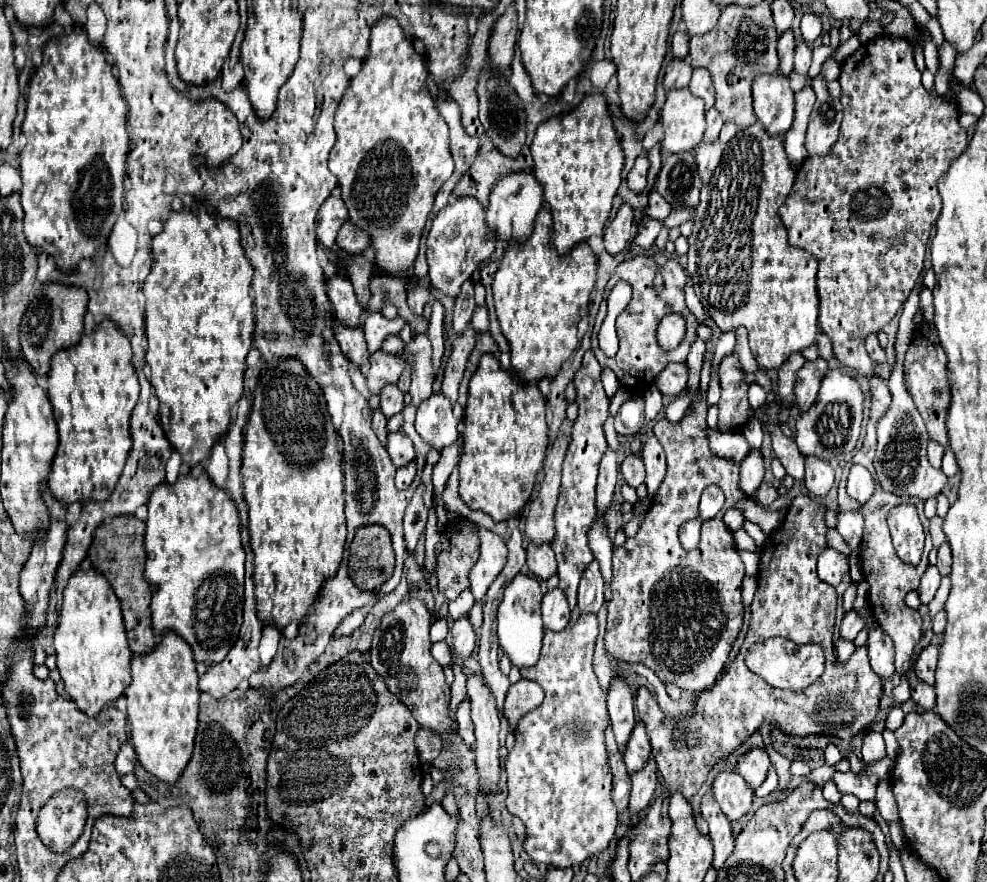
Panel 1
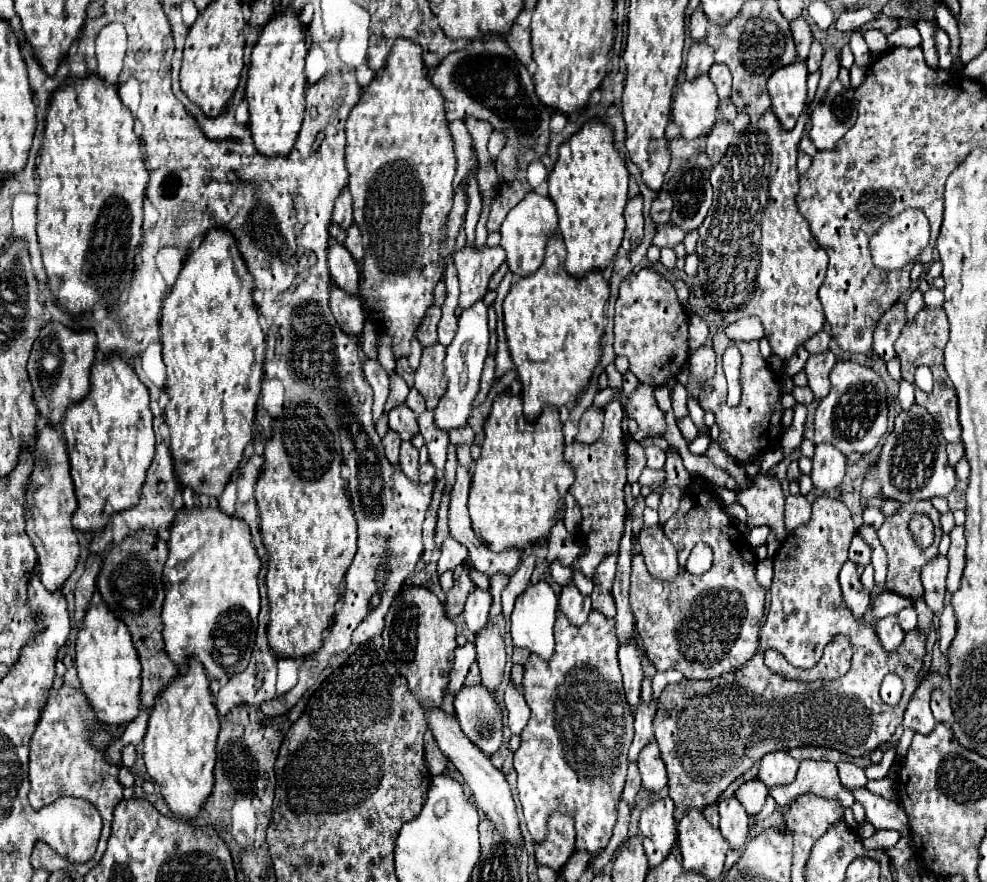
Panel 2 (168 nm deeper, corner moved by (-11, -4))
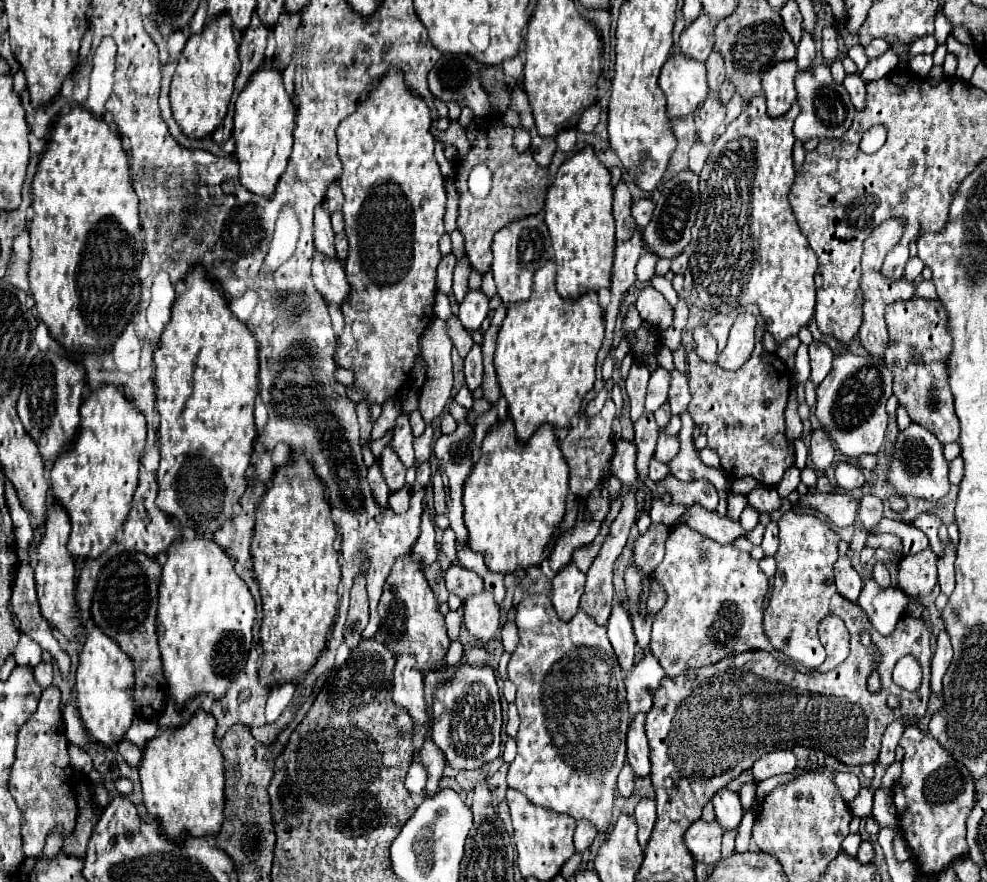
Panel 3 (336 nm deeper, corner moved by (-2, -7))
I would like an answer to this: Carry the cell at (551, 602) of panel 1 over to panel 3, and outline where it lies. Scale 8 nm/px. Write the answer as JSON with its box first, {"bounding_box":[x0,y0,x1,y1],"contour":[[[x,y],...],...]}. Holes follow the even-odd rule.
{"bounding_box":[552,563,586,621],"contour":[[[568,563],[564,569],[560,569],[552,581],[552,603],[562,621],[570,621],[576,611],[580,597],[584,593],[586,575],[574,567],[574,563]]]}

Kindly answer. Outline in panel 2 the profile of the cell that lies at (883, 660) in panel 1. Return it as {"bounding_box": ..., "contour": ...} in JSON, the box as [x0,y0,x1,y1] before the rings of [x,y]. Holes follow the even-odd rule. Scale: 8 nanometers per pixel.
{"bounding_box":[875,616,905,654],"contour":[[[887,616],[887,618],[879,620],[879,624],[875,624],[875,630],[877,630],[877,636],[879,636],[885,652],[889,652],[889,654],[893,654],[899,648],[899,644],[903,642],[903,636],[905,636],[903,628],[897,622],[897,616]]]}

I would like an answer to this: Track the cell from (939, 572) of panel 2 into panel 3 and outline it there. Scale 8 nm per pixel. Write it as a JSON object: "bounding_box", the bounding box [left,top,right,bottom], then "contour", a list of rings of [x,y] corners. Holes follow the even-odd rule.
{"bounding_box":[896,547,938,597],"contour":[[[930,547],[914,555],[906,555],[898,563],[896,589],[904,591],[910,597],[928,597],[936,585],[936,563],[938,557]]]}

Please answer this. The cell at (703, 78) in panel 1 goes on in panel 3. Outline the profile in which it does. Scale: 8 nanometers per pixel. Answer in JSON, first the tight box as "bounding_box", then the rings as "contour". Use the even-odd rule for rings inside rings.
{"bounding_box":[706,51,724,93],"contour":[[[712,51],[710,57],[706,59],[706,69],[708,69],[708,87],[712,93],[718,93],[722,81],[724,81],[724,59],[720,53]]]}

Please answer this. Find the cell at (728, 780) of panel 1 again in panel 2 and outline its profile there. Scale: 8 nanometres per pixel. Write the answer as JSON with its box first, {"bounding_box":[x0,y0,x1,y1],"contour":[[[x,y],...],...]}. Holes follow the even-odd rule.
{"bounding_box":[735,780,769,816],"contour":[[[749,780],[743,786],[739,786],[739,790],[735,792],[735,798],[741,802],[741,806],[749,816],[755,816],[761,812],[767,794],[769,794],[769,788],[763,782]]]}

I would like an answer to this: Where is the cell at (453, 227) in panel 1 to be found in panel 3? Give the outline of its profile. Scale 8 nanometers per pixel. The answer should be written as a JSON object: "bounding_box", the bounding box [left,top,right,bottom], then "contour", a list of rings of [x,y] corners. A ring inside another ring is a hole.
{"bounding_box":[458,291,488,331],"contour":[[[468,291],[464,303],[460,305],[460,315],[458,319],[462,321],[466,331],[478,331],[488,315],[488,299],[482,291]]]}

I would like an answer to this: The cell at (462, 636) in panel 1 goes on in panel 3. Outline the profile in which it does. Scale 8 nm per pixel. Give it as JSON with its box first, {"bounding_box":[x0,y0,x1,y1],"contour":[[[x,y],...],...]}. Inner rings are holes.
{"bounding_box":[444,561,484,601],"contour":[[[460,561],[452,563],[446,573],[444,573],[444,581],[450,593],[456,593],[462,597],[462,601],[470,595],[476,595],[478,591],[484,591],[484,581],[478,573],[474,573],[472,569],[466,569],[464,565],[460,565]]]}

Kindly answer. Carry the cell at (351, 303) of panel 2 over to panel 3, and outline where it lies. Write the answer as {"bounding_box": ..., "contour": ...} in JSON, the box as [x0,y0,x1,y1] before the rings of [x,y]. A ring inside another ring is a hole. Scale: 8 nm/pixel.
{"bounding_box":[312,253,350,307],"contour":[[[314,253],[314,263],[312,263],[312,279],[318,289],[318,293],[328,301],[336,303],[338,307],[342,305],[342,299],[350,293],[350,285],[344,275],[344,267],[340,259],[326,257],[322,253]]]}

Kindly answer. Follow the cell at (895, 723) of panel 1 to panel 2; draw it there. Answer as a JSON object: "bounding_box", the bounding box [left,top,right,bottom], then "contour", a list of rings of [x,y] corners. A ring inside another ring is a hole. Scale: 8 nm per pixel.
{"bounding_box":[865,748,897,778],"contour":[[[887,748],[885,756],[883,756],[883,760],[879,764],[869,764],[865,768],[867,778],[885,778],[889,774],[889,768],[891,768],[893,760],[895,760],[895,754],[897,754],[897,748]]]}

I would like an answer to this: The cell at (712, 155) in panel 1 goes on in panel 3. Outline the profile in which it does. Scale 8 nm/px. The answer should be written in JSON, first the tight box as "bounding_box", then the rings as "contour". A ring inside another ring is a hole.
{"bounding_box":[694,95,726,143],"contour":[[[708,95],[694,113],[698,137],[702,143],[712,143],[720,135],[724,117],[726,117],[726,105],[720,101],[718,95]]]}

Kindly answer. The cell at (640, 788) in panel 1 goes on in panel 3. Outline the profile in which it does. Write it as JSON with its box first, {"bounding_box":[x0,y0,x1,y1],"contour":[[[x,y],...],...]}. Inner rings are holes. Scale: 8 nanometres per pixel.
{"bounding_box":[628,713,650,777],"contour":[[[638,713],[632,717],[630,725],[628,725],[628,763],[632,765],[634,773],[640,777],[646,777],[650,773],[650,749],[648,749],[648,739],[646,739],[646,731],[644,731],[644,713]]]}

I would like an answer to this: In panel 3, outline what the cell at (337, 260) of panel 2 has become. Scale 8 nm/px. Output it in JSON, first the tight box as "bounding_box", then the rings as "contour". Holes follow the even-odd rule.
{"bounding_box":[314,205,336,257],"contour":[[[318,205],[314,209],[314,243],[316,249],[322,251],[328,257],[336,257],[334,255],[334,231],[330,225],[330,213],[326,211],[324,205]]]}

